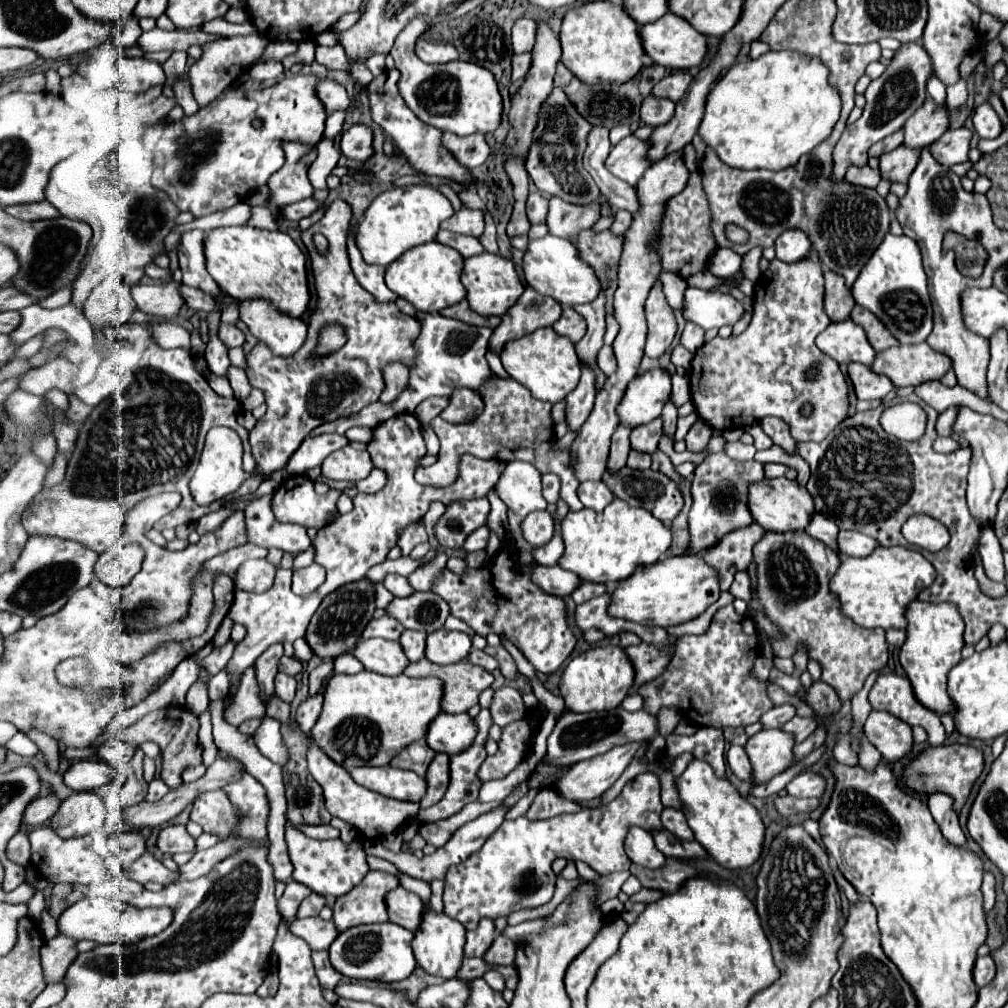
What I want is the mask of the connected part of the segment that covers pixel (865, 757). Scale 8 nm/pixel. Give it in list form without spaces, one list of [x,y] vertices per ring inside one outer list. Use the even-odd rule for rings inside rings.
[[[863,739],[863,749],[861,749],[861,753],[859,753],[859,765],[861,765],[865,771],[875,771],[875,767],[879,765],[879,761],[881,761],[879,751],[877,751],[875,747],[871,747],[871,745],[867,743],[867,739]]]

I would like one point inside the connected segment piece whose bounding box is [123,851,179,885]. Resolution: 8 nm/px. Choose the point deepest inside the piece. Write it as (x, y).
(147, 868)

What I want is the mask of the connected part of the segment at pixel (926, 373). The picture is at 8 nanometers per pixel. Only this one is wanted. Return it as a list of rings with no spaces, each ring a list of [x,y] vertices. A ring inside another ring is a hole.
[[[917,343],[879,351],[871,367],[873,371],[887,375],[895,387],[915,387],[929,379],[941,379],[951,369],[951,361],[943,353],[933,351],[927,343]]]

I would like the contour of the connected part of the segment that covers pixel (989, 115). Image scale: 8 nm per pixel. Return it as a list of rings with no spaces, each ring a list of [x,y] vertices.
[[[983,103],[983,105],[979,105],[975,109],[975,113],[973,113],[973,127],[975,127],[975,133],[981,139],[995,139],[1003,131],[999,117],[997,117],[995,109],[989,103]]]

